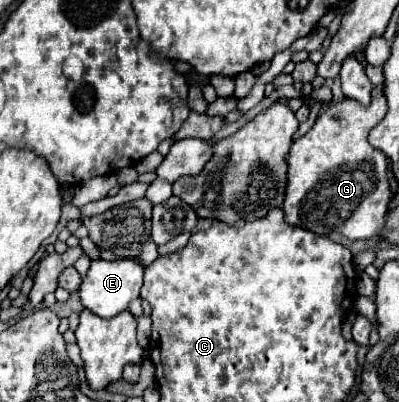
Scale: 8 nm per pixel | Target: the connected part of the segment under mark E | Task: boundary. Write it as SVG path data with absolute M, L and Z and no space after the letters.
M96 259L92 261L88 275L82 279L82 285L78 289L82 305L86 309L90 309L92 313L110 319L114 315L118 315L120 311L128 309L130 301L136 299L140 295L140 287L142 287L142 277L144 277L144 267L138 259L114 259L114 261L104 261L104 259Z

